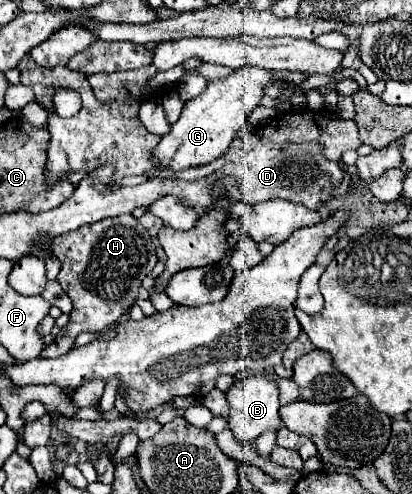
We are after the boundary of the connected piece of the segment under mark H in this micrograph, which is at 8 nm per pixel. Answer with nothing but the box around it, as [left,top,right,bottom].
[39,215,157,359]

